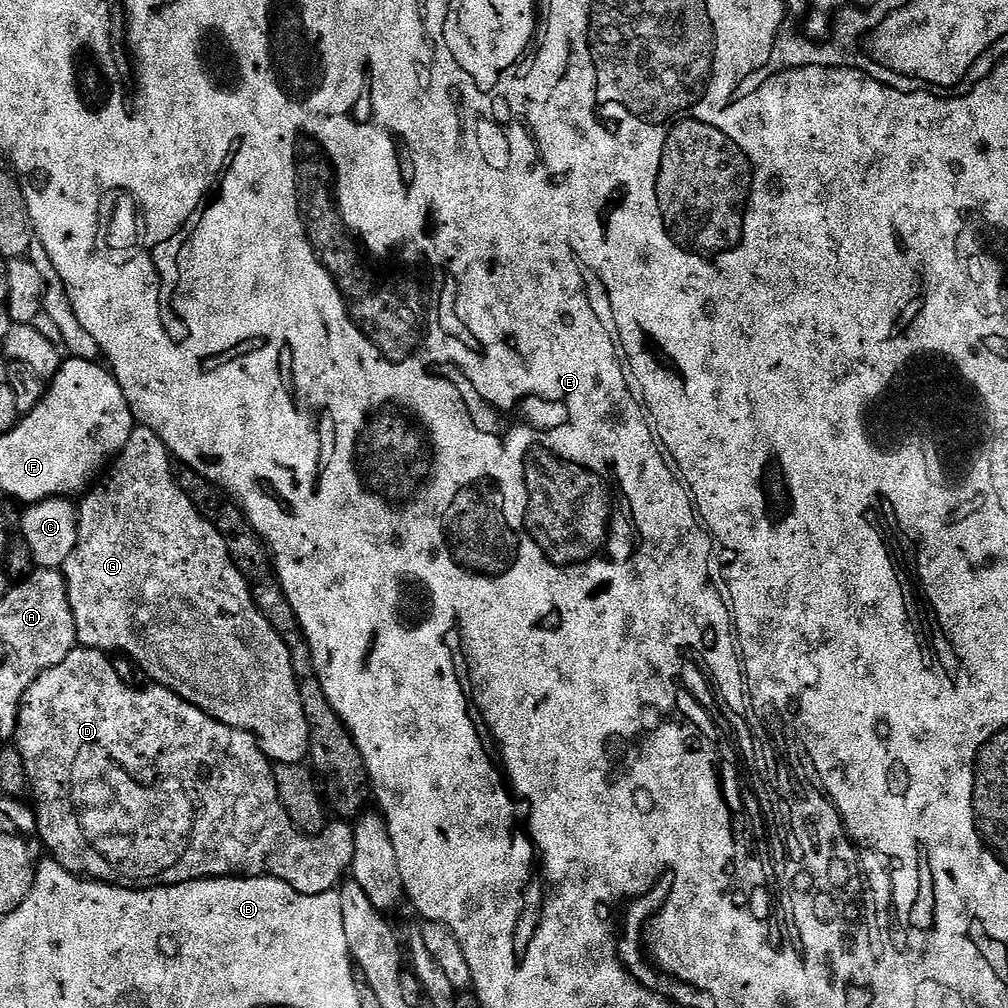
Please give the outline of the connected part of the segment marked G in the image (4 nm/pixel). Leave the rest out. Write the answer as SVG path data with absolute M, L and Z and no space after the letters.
M133 427L130 438L119 456L111 461L106 474L101 475L98 482L93 483L83 493L82 499L84 501L79 501L78 504L78 542L74 550L70 550L70 558L66 558L62 569L70 598L70 610L74 610L77 645L81 648L96 648L105 654L127 656L129 660L134 661L137 668L148 675L153 685L169 688L174 694L198 706L198 710L202 710L207 716L213 716L226 726L249 732L269 760L276 764L304 764L308 760L310 726L306 722L306 710L302 710L300 681L294 674L290 650L283 638L274 630L274 626L270 626L270 622L266 622L266 618L256 609L248 579L232 561L223 534L192 505L190 498L186 498L186 494L178 486L174 460L162 438L158 438L158 434L154 434L154 430L149 428Z

